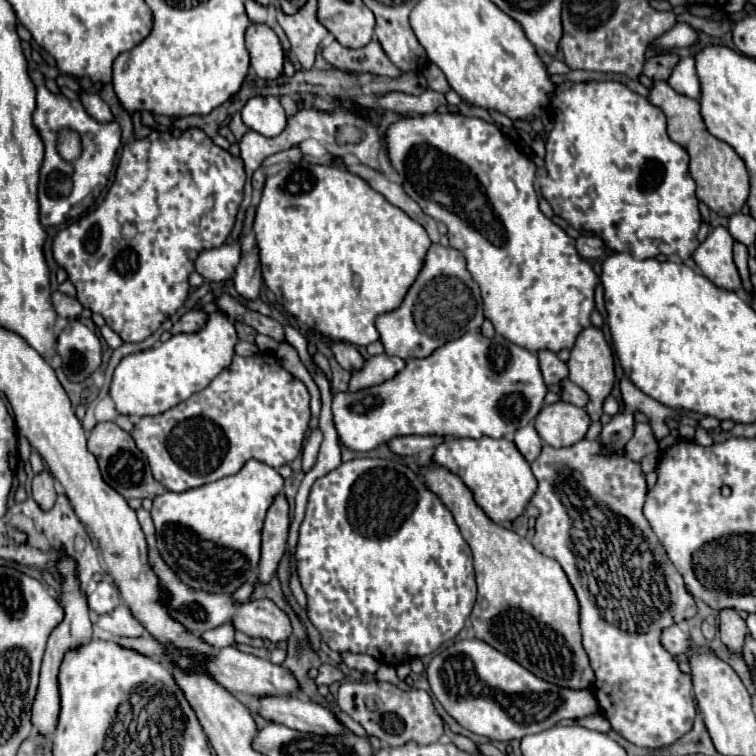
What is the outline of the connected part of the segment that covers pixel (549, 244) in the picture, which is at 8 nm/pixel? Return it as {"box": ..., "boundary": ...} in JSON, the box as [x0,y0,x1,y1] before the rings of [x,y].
{"box":[385,112,599,352],"boundary":[[[433,112],[423,116],[399,116],[387,126],[385,142],[391,164],[403,178],[407,196],[411,196],[427,216],[443,222],[449,230],[449,246],[463,252],[467,270],[481,288],[485,318],[493,322],[495,332],[531,352],[571,350],[577,334],[591,326],[589,316],[595,308],[593,290],[599,278],[591,264],[577,254],[575,240],[539,210],[535,164],[525,158],[495,124],[463,114]]]}

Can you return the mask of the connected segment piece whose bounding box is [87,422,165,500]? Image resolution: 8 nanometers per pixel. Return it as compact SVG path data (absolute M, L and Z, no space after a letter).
M101 422L97 424L87 440L87 448L91 454L95 454L103 480L115 488L125 500L131 498L155 498L159 494L165 492L165 488L153 478L151 468L147 464L147 456L143 456L143 452L137 448L135 440L131 438L129 432L121 430L115 422Z

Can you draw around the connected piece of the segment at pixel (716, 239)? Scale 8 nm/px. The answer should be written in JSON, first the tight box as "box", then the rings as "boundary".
{"box":[693,226,741,292],"boundary":[[[717,226],[709,232],[707,240],[695,250],[693,260],[701,272],[719,288],[739,292],[741,280],[733,262],[733,236],[727,228]]]}

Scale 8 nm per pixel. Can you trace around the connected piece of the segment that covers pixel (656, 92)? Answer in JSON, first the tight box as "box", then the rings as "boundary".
{"box":[649,82,749,216],"boundary":[[[655,82],[655,86],[651,88],[649,100],[659,106],[663,110],[663,114],[667,116],[667,132],[669,138],[673,142],[677,142],[679,146],[683,146],[689,156],[689,172],[693,176],[693,180],[697,182],[697,198],[701,202],[705,202],[715,214],[719,216],[733,216],[735,212],[741,212],[741,208],[747,202],[749,196],[749,174],[747,168],[743,164],[743,160],[739,158],[739,154],[727,144],[717,140],[715,136],[709,134],[709,130],[703,124],[703,118],[699,114],[699,102],[677,94],[667,82]]]}

